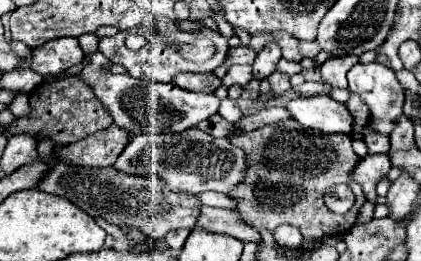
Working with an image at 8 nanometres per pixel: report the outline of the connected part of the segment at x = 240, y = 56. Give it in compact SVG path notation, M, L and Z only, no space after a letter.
M246 46L230 48L228 54L230 54L234 64L254 64L254 58L256 58L256 52L252 48L246 48Z

